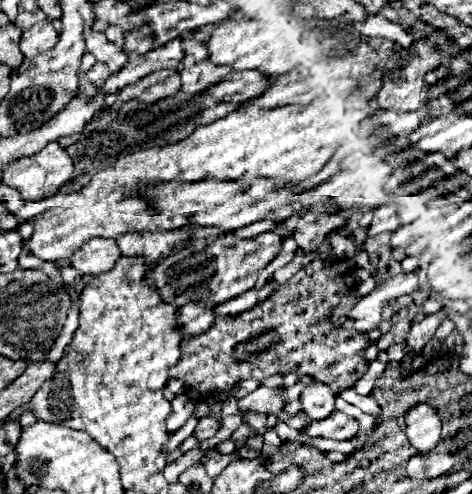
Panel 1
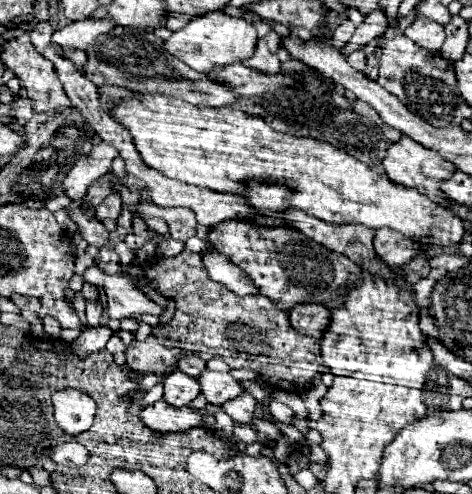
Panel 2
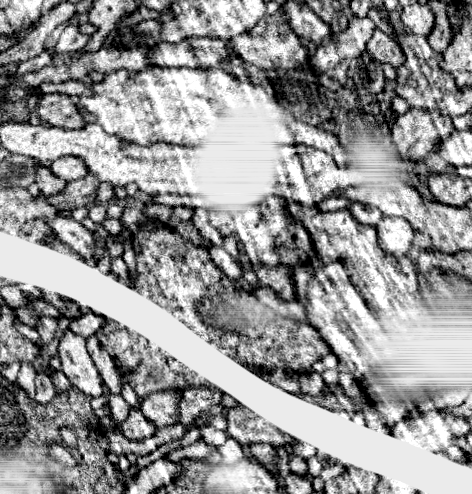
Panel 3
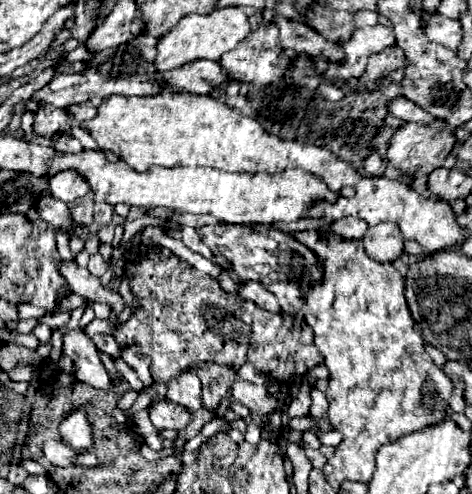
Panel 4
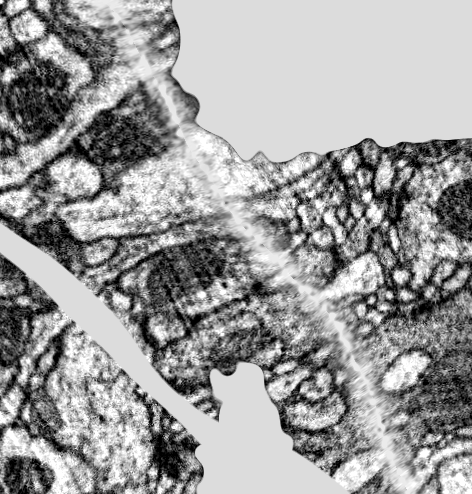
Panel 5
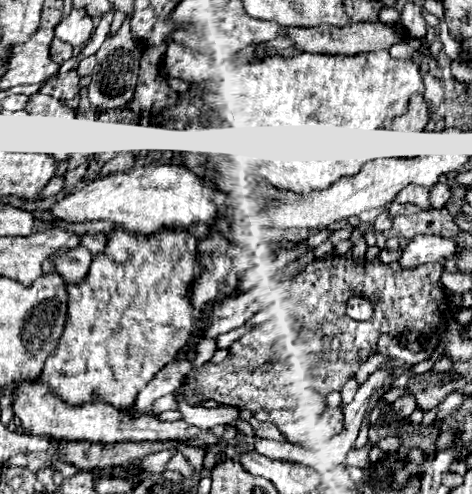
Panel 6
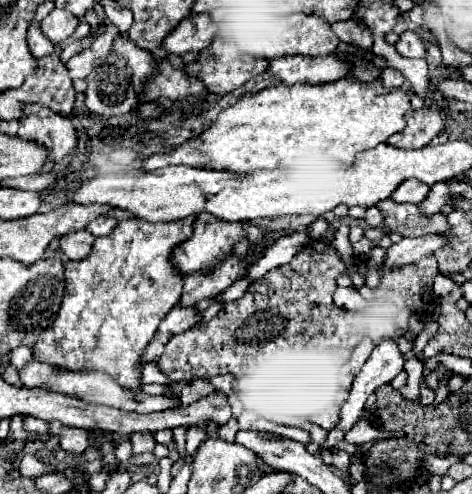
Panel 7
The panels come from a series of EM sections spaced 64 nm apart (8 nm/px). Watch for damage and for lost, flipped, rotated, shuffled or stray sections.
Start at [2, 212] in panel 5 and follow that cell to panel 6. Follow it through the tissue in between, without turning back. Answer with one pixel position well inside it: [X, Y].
[2, 219]

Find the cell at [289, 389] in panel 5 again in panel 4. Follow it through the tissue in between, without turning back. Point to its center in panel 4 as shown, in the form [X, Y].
[257, 401]

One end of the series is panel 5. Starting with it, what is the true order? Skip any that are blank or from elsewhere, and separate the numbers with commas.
5, 2, 1, 4, 3, 7, 6

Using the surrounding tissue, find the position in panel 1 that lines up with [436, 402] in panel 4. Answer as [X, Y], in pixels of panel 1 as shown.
[57, 406]

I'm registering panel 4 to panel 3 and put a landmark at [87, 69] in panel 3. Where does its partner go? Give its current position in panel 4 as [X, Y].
[81, 92]

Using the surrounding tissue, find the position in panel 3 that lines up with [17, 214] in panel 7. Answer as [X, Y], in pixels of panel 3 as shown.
[451, 203]

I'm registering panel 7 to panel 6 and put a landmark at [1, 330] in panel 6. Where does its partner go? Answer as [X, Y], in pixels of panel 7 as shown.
[3, 304]

